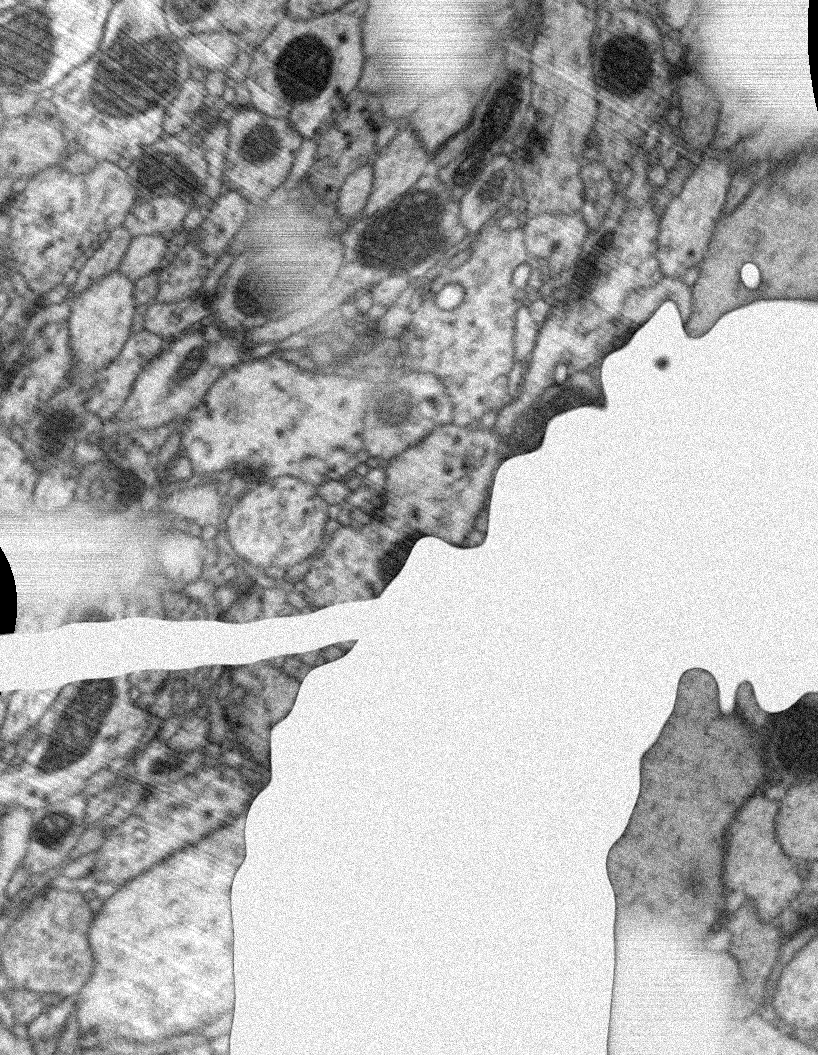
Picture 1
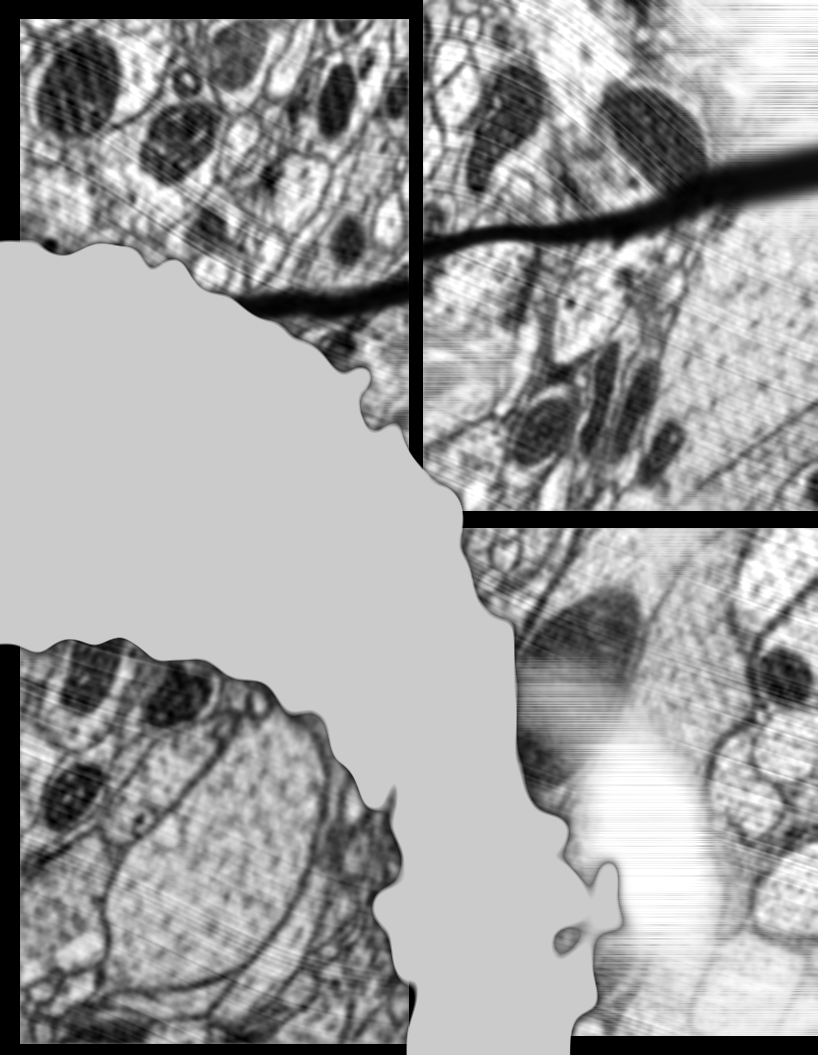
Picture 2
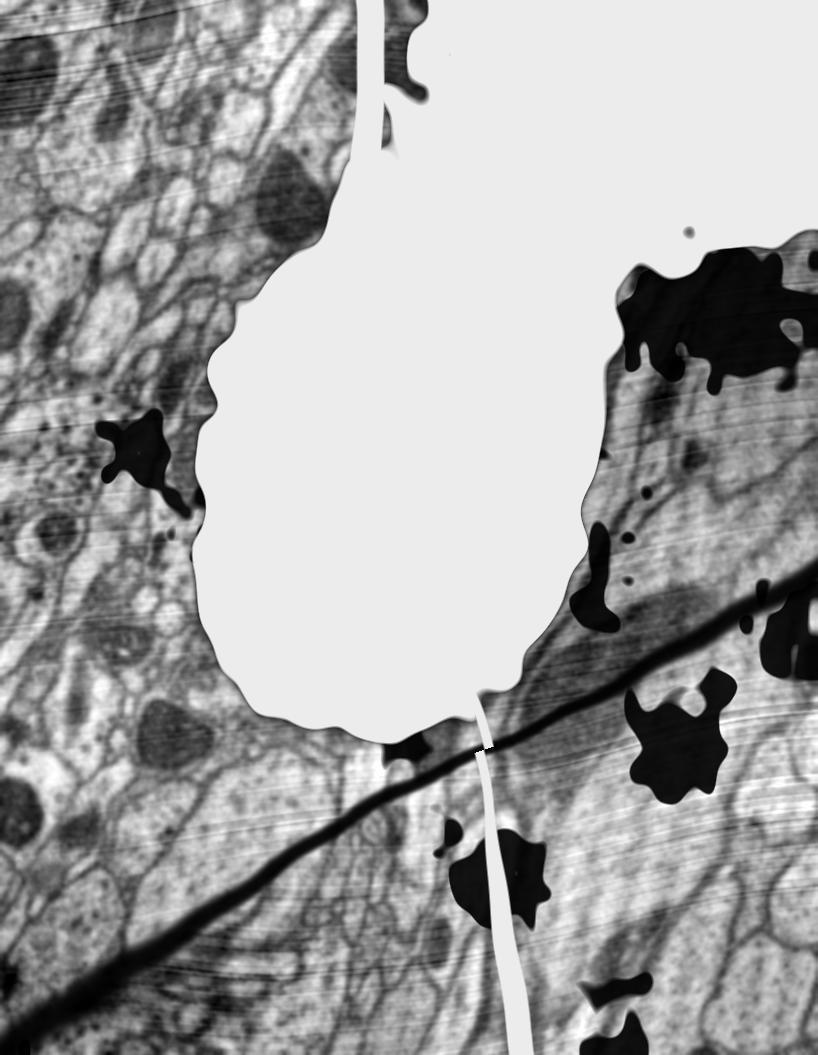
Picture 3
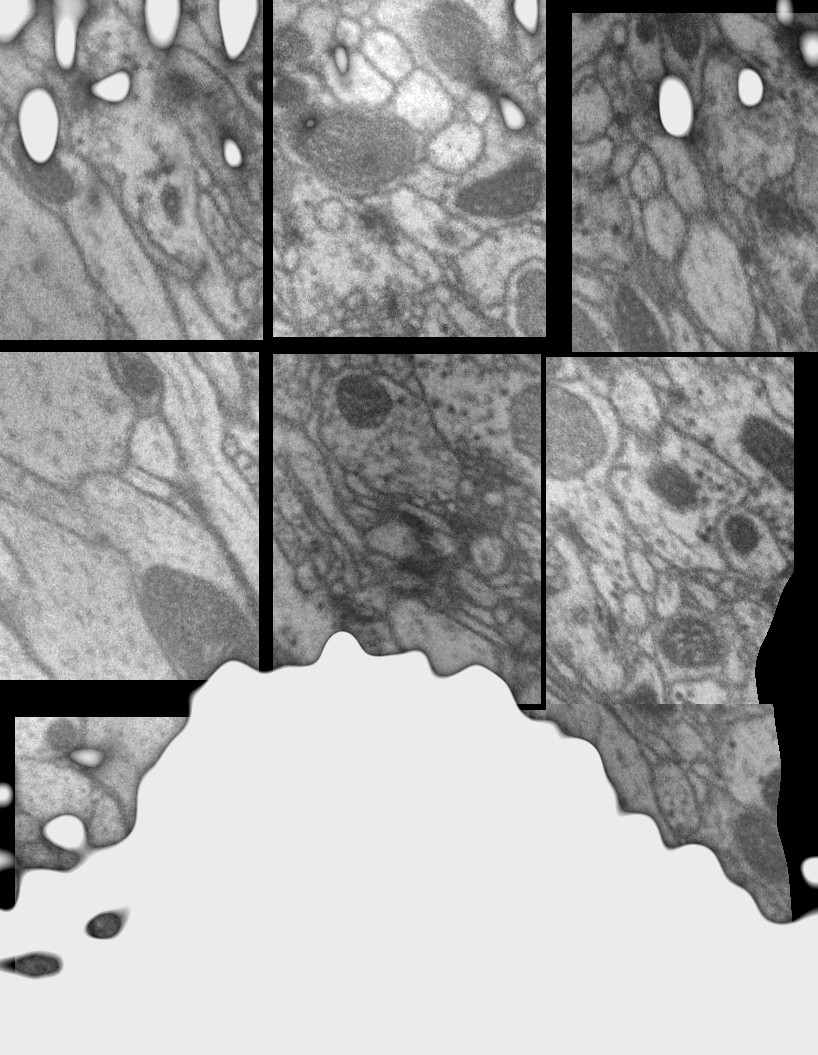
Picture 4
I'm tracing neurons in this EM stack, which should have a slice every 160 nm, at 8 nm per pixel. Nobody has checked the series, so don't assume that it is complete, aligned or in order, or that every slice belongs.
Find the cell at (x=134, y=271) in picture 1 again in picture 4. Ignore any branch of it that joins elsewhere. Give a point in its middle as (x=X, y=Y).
(x=665, y=228)

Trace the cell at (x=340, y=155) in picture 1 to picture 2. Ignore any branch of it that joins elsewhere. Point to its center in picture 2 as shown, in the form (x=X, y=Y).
(x=342, y=258)

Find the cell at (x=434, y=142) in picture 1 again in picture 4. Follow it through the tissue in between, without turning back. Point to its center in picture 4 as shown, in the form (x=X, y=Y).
(x=358, y=87)

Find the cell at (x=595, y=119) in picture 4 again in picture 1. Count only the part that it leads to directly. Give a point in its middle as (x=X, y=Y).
(x=262, y=148)

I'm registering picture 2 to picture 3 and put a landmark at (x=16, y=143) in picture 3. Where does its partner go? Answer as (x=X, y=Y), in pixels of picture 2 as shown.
(x=81, y=147)

